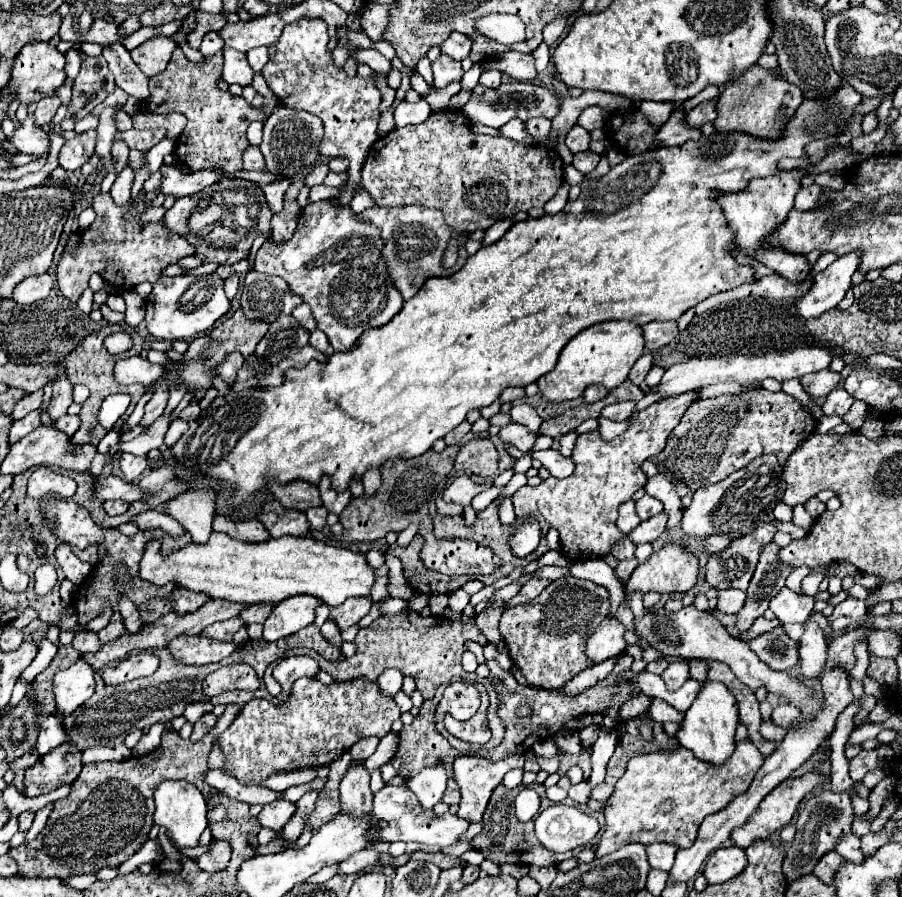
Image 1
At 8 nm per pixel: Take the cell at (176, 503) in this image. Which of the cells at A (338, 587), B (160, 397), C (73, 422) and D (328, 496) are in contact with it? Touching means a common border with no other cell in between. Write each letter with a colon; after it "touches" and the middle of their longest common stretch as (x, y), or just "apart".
A: touches (205, 542)
B: apart
C: apart
D: apart

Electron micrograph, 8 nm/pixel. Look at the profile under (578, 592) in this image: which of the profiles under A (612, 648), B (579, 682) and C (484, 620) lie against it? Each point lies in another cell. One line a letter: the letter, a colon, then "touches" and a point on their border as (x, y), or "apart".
A: touches (589, 636)
B: touches (575, 675)
C: touches (498, 624)

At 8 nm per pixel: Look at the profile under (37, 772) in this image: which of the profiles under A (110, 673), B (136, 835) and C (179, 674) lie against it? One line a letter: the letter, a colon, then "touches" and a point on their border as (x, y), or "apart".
A: apart
B: touches (79, 774)
C: touches (76, 746)

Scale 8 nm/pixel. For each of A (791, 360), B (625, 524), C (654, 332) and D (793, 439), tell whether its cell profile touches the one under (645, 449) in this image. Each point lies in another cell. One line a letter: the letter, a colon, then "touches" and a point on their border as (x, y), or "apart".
A: touches (666, 399)
B: touches (617, 518)
C: apart
D: touches (673, 429)

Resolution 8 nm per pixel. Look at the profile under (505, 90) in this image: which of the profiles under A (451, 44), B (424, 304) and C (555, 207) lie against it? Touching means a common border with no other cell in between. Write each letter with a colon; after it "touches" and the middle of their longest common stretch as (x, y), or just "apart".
A: apart
B: apart
C: apart

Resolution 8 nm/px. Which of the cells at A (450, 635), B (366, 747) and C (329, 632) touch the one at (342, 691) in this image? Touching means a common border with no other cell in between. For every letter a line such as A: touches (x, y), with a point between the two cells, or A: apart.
A: touches (356, 678)
B: touches (364, 737)
C: apart

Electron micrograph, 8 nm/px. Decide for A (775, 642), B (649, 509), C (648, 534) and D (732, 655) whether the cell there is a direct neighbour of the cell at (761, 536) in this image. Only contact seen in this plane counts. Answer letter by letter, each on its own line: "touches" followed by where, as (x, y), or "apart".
A: apart
B: apart
C: apart
D: apart

